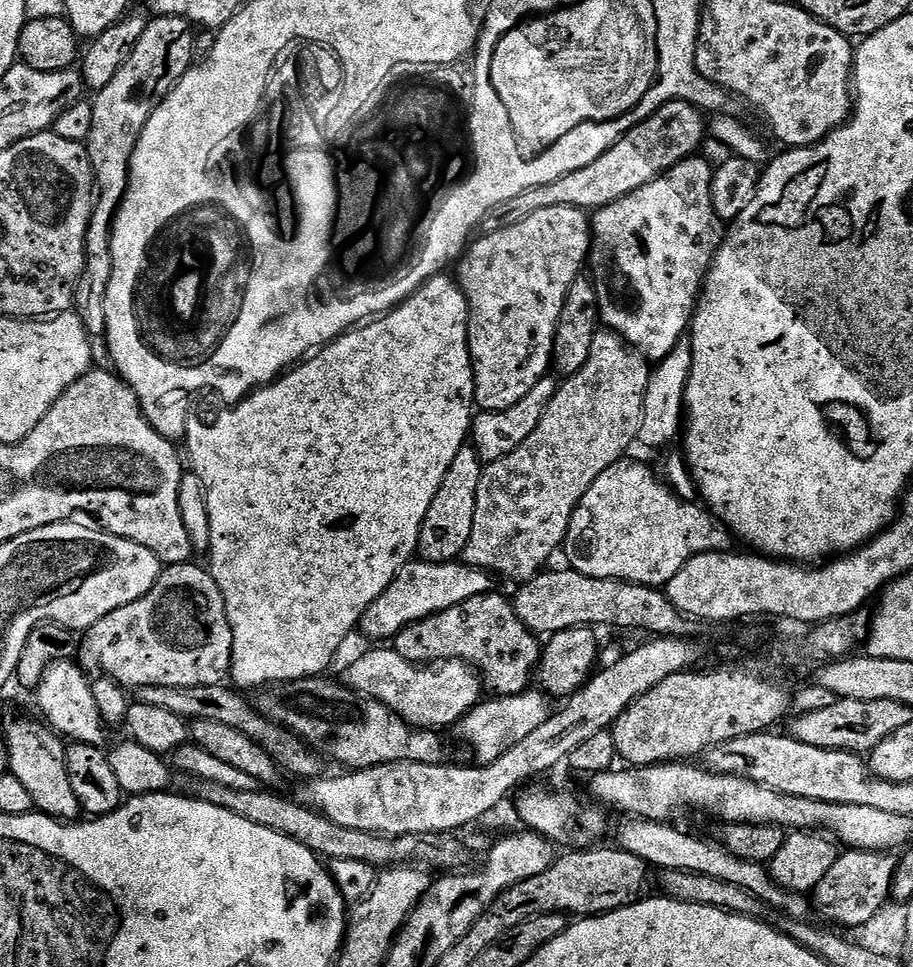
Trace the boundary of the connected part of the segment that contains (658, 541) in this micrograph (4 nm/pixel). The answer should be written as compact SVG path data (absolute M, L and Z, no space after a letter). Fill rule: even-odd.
M625 458L616 464L616 478L603 475L598 481L600 498L585 499L584 523L580 526L580 560L578 570L590 578L614 578L635 584L645 584L651 588L663 589L698 554L726 552L733 547L734 536L718 517L699 503L691 504L691 499L678 495L663 479L660 480L644 464Z

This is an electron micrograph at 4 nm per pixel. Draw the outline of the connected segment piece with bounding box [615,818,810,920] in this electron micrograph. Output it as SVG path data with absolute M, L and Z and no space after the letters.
M628 818L623 821L620 833L617 834L615 843L645 860L656 870L682 870L694 874L706 874L706 878L718 878L722 882L734 882L742 890L754 894L769 909L777 908L784 912L785 917L793 920L805 919L810 912L810 900L805 893L788 892L768 873L767 867L761 861L738 858L730 854L730 850L721 844L719 839L703 840L700 836L691 836L680 828L675 828L675 823L662 820L642 820L639 818Z

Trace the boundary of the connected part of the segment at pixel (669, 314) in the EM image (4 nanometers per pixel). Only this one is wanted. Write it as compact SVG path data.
M700 154L690 155L675 164L669 172L664 172L622 199L615 200L610 206L595 209L590 216L590 268L592 264L591 275L602 289L600 320L605 329L617 332L627 344L652 362L663 360L685 339L712 259L726 235L725 221L716 213L712 197L713 173L714 164L703 160Z

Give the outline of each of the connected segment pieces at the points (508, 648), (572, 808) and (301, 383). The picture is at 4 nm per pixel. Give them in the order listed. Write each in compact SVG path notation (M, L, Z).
M493 590L491 592L487 592L484 596L470 598L470 602L462 602L458 606L450 606L450 610L442 610L438 614L434 614L422 622L414 622L410 626L406 626L399 632L399 634L396 635L396 637L394 637L395 652L402 654L402 658L406 658L411 664L419 664L421 666L431 666L441 660L460 660L463 664L470 664L476 669L482 681L483 687L487 689L487 691L489 688L489 693L491 693L492 696L517 696L518 694L529 691L531 684L528 683L530 683L531 680L534 680L540 666L542 644L536 633L527 628L527 626L522 622L522 618L518 618L515 603L513 603L509 597L507 600L506 597L499 596L498 592L499 591Z
M533 783L533 788L525 787L516 800L516 812L525 829L537 832L557 846L565 844L563 847L568 850L591 848L603 841L600 839L604 836L608 820L598 805L588 800L580 801L578 797L567 796L564 792L555 792L552 788L543 788L538 783Z
M441 274L430 278L413 296L404 296L400 300L402 301L401 304L397 308L390 309L381 320L376 320L373 324L366 325L367 323L365 323L363 326L357 326L351 331L344 333L343 336L339 336L332 343L324 345L323 348L319 349L315 354L309 355L303 362L289 368L280 379L273 380L266 387L258 388L250 393L249 396L244 397L243 400L228 406L228 409L213 424L199 424L196 418L189 419L186 445L188 444L188 456L192 459L190 468L191 471L198 474L198 478L202 478L202 486L206 490L212 538L212 547L210 549L212 565L210 565L210 571L224 599L226 618L230 622L230 630L232 631L232 671L230 680L237 689L256 688L255 690L260 690L265 686L290 684L294 680L307 680L310 676L320 676L327 673L324 671L331 666L332 659L339 654L340 647L344 644L344 639L352 631L357 631L360 620L366 614L369 606L396 581L396 577L400 575L402 569L417 555L420 546L420 531L422 530L422 522L426 518L426 510L430 510L430 502L434 502L434 494L438 494L438 486L442 486L442 478L446 478L446 470L450 470L450 462L454 462L454 454L458 454L458 450L465 447L474 419L476 379L472 369L470 346L468 345L468 299L460 288L459 283L453 277L451 280L450 277L451 275Z

